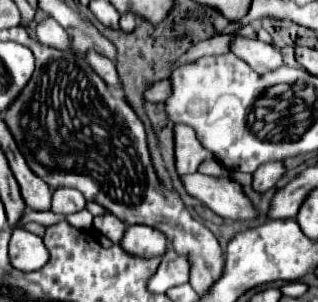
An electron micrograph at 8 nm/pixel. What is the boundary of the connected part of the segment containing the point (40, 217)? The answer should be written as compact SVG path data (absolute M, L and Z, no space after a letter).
M27 209L25 213L23 213L23 217L21 217L21 221L19 221L19 225L17 227L23 227L25 223L29 223L29 221L35 221L35 223L41 223L41 225L53 225L53 223L57 223L57 221L63 221L65 217L63 215L55 215L55 213L51 213L51 211L33 211L33 209Z

